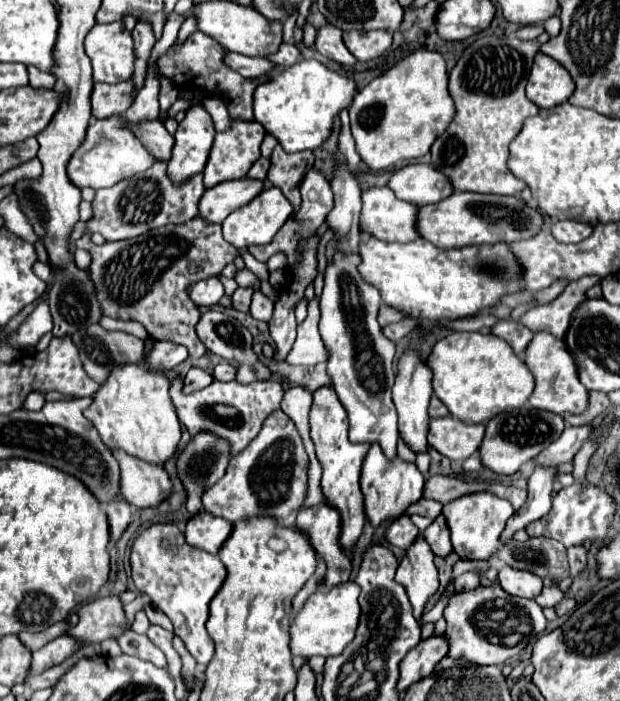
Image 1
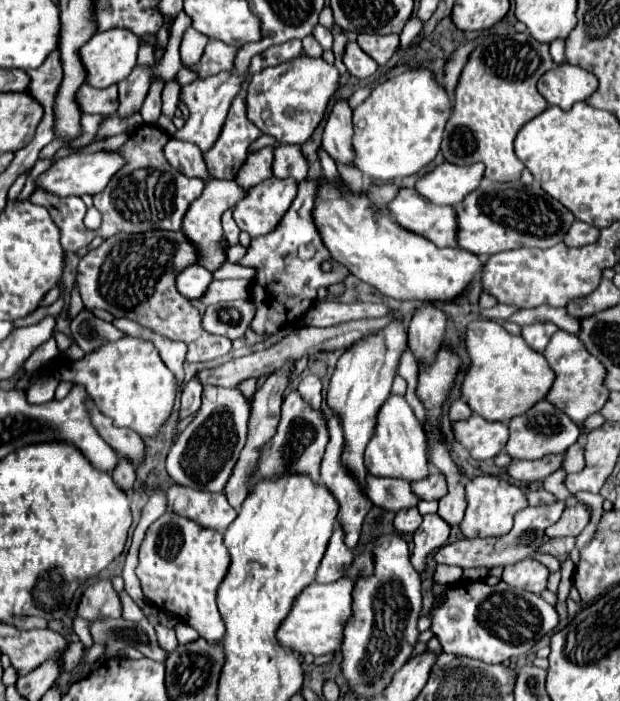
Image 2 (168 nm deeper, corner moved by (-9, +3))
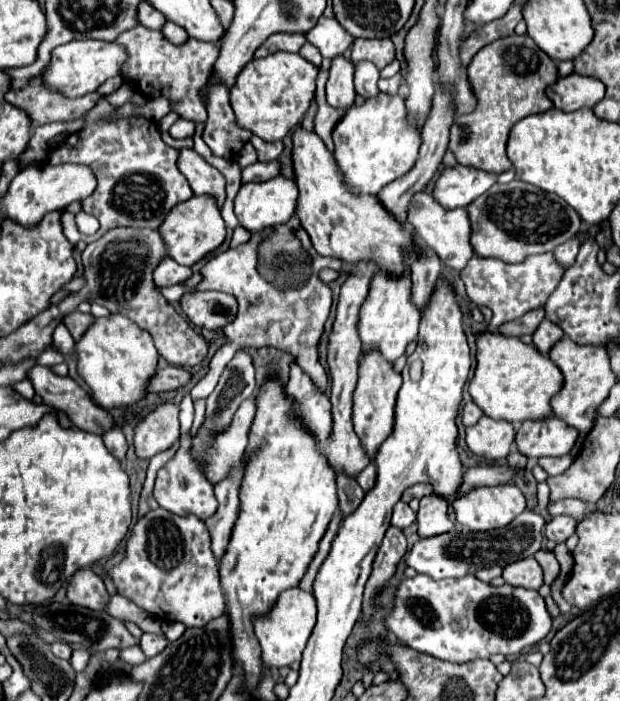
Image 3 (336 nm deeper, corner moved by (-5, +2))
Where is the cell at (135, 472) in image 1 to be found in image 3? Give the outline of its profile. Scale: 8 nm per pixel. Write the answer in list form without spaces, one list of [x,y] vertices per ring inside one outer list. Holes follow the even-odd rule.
[[[36,363],[36,365],[28,371],[28,379],[30,379],[34,391],[42,397],[42,401],[44,401],[46,405],[50,405],[50,407],[54,407],[54,409],[66,413],[68,419],[72,421],[72,425],[76,425],[78,429],[84,429],[84,431],[90,431],[90,433],[100,435],[100,433],[104,433],[106,429],[110,429],[110,427],[114,425],[112,417],[110,417],[104,409],[100,409],[72,377],[60,377],[60,375],[52,373],[52,369],[42,367],[42,365]]]

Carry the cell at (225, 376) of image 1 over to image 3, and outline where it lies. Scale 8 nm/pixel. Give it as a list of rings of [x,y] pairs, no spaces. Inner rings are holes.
[[[168,365],[164,369],[158,369],[156,371],[156,377],[150,379],[150,393],[152,391],[168,391],[168,389],[182,387],[188,379],[190,379],[190,375],[188,375],[186,369]]]

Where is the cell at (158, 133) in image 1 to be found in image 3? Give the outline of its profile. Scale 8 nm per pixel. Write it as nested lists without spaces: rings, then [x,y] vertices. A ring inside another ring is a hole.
[[[182,149],[178,157],[178,169],[186,175],[194,195],[210,195],[222,209],[226,201],[226,179],[194,149]]]

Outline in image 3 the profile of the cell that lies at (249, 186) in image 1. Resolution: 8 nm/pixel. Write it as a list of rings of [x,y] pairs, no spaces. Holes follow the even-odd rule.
[[[190,197],[188,201],[172,207],[172,211],[164,217],[164,223],[158,227],[160,237],[164,239],[164,245],[168,245],[168,255],[180,263],[180,265],[194,265],[202,257],[206,257],[210,251],[222,245],[226,237],[226,225],[224,219],[216,207],[216,201],[212,197]]]

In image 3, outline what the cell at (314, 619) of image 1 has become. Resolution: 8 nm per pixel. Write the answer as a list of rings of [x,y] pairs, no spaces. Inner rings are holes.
[[[292,587],[276,599],[272,611],[260,615],[254,619],[254,633],[260,641],[262,649],[262,665],[266,669],[270,667],[288,667],[294,661],[300,661],[302,651],[306,647],[306,641],[312,633],[312,627],[316,623],[316,601],[310,593],[302,591],[300,587]]]

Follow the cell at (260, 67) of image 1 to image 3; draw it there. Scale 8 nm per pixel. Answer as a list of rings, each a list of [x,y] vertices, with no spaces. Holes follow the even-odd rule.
[[[140,25],[132,27],[130,31],[124,31],[116,39],[116,43],[124,45],[128,53],[124,67],[120,67],[120,75],[128,79],[140,95],[148,99],[166,97],[172,105],[172,111],[176,111],[182,119],[190,119],[196,123],[206,121],[206,107],[200,97],[200,91],[214,69],[218,55],[216,43],[200,43],[196,39],[188,39],[182,45],[174,45],[160,31],[152,31]]]

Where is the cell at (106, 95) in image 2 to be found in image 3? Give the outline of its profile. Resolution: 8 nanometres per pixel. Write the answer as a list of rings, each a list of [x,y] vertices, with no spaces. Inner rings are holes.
[[[30,85],[20,91],[8,91],[4,95],[4,101],[20,107],[24,113],[30,115],[32,129],[54,123],[54,121],[74,121],[84,117],[100,99],[100,95],[88,93],[78,99],[66,99],[60,93],[46,89],[44,85]]]

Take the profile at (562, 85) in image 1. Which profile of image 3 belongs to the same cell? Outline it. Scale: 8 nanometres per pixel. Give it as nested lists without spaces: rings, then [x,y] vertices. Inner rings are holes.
[[[568,75],[560,77],[554,85],[546,89],[546,95],[552,99],[556,109],[562,111],[576,111],[582,107],[594,107],[604,97],[604,85],[598,79],[582,77],[582,75]]]

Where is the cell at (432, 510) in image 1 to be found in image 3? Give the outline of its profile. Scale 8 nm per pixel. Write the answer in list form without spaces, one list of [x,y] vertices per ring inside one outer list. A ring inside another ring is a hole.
[[[370,463],[366,469],[362,469],[362,471],[356,475],[356,481],[358,481],[358,485],[360,485],[364,491],[370,491],[372,485],[374,485],[374,475],[376,475],[376,467]]]

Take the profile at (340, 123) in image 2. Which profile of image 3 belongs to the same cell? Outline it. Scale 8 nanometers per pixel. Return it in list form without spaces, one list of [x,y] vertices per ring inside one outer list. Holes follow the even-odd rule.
[[[336,55],[330,65],[330,75],[326,81],[326,97],[334,107],[352,107],[356,91],[354,91],[354,63],[344,55]]]

